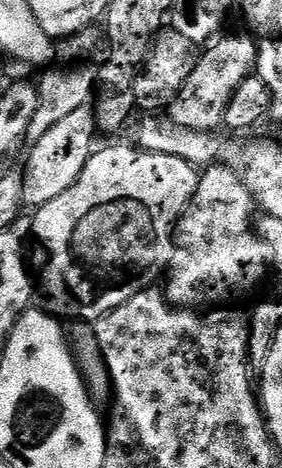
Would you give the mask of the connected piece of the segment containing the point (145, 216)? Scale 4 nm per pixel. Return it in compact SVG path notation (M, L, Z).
M109 145L106 149L98 148L90 157L87 167L79 175L79 179L59 199L51 199L42 209L36 210L31 221L31 229L39 240L45 241L45 249L49 252L49 262L45 265L45 278L39 281L39 301L50 314L58 318L78 317L81 321L96 323L117 307L123 307L129 299L135 299L135 295L142 293L144 289L150 288L157 276L164 274L168 270L175 252L175 226L181 220L181 214L185 212L189 205L189 200L195 195L199 173L188 161L179 159L175 155L163 155L162 153L149 153L140 147L129 145Z

